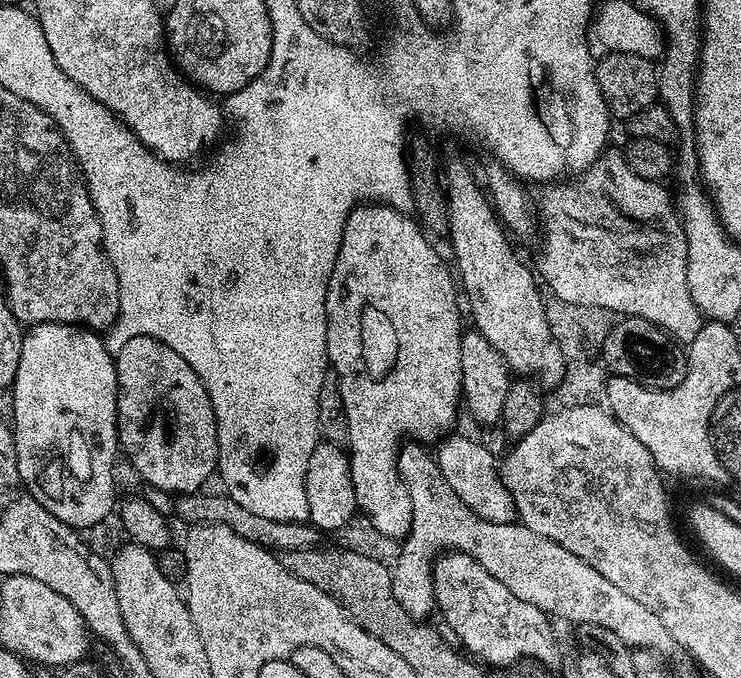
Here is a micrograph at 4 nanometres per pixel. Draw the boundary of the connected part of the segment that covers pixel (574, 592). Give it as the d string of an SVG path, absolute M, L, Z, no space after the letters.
M408 442L401 447L396 454L398 470L401 478L404 479L404 485L410 490L410 506L412 507L412 525L407 536L404 537L399 545L400 553L396 556L396 564L392 568L392 585L394 586L394 598L410 615L417 618L428 618L431 612L436 608L436 595L432 585L432 566L436 562L437 556L445 552L469 552L480 565L510 594L517 598L522 598L522 602L530 602L530 606L538 606L538 610L551 614L555 619L565 616L569 624L574 620L590 620L608 626L608 630L614 630L618 638L628 645L632 650L660 650L665 643L669 643L670 637L666 626L658 618L658 614L650 614L642 602L630 598L630 594L625 594L623 590L618 590L610 578L602 578L594 566L582 562L578 554L570 554L558 542L550 538L542 538L542 534L534 534L525 524L513 522L511 524L499 524L498 522L488 522L470 510L454 490L450 490L450 482L442 478L442 470L436 464L436 457L431 451L427 452L425 445L420 442Z

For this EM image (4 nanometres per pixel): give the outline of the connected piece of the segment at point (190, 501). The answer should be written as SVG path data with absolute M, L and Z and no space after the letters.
M183 493L175 500L176 512L180 519L186 521L187 525L197 524L222 524L238 534L239 537L246 538L247 541L262 545L269 550L278 552L292 551L294 549L313 548L319 545L320 532L311 523L296 521L294 523L282 523L274 519L259 517L246 510L246 506L241 506L233 500L227 493Z

